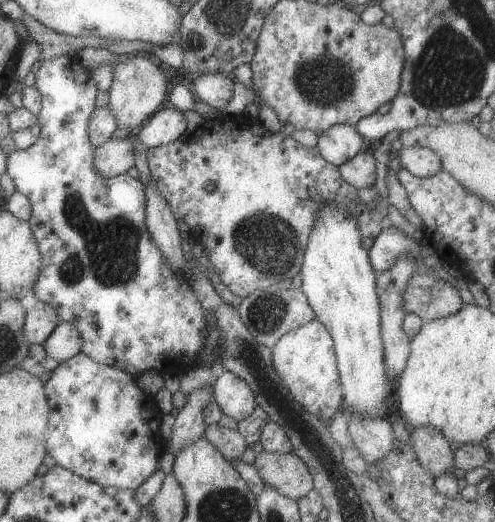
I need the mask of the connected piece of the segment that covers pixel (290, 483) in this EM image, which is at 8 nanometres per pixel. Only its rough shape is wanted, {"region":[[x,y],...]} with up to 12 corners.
{"region":[[261,451],[262,481],[291,500],[313,490],[313,477],[293,452]]}

